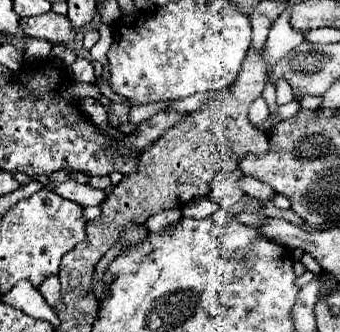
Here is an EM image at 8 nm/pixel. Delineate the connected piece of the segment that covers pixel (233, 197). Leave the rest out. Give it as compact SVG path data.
M239 167L231 173L217 173L211 183L211 199L223 209L231 209L245 195L239 187L241 177L243 171Z

